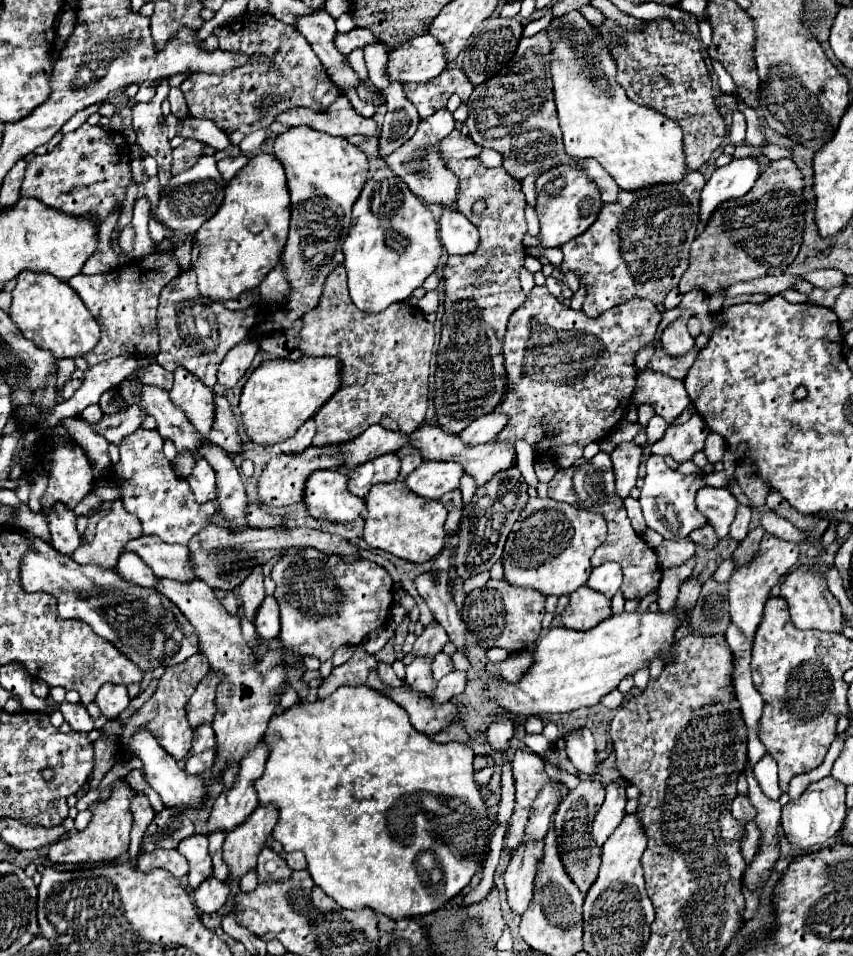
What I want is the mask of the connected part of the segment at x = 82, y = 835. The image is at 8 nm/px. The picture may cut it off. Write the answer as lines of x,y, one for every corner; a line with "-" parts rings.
118,778
112,784
112,794
108,800
102,802
92,802
88,810
92,812
90,824
72,834
66,834
60,838
60,842
54,842
48,850
48,860
50,862
104,862
104,860
114,860
122,856
128,850
130,844
130,828
132,828
132,812
130,804
138,792
128,786
124,778

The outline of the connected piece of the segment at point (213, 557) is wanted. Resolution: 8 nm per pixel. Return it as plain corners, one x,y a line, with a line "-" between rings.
210,524
204,530
200,530
200,534
192,536
192,540
188,544
194,574
198,578
202,578
208,586
222,588
222,590
234,590
244,580
246,572
250,572
250,568
254,564
264,564
272,556
280,556
282,550
288,550
292,546
294,548
312,546
312,548
318,548
328,554
340,554
348,560
358,560
358,548
354,544
340,538
338,534
328,534
328,532
312,530
312,528
292,528
292,530
282,528
278,532
250,528
244,532
230,532
218,524

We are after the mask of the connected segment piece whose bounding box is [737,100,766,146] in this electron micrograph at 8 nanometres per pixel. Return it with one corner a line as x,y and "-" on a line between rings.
743,100
737,102
737,107
744,116
746,116
746,122
748,122
748,132
746,132
746,142
752,144
752,146
764,146
766,140
760,132
760,118
756,114
756,110
748,108

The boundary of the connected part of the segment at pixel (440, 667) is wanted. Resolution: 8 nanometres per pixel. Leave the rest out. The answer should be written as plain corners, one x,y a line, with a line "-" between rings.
440,652
440,654
434,658
434,662
432,662
432,674
434,674
434,680
440,680
442,676
450,674
452,670
454,670
454,666
452,666
450,656
444,654
444,652

